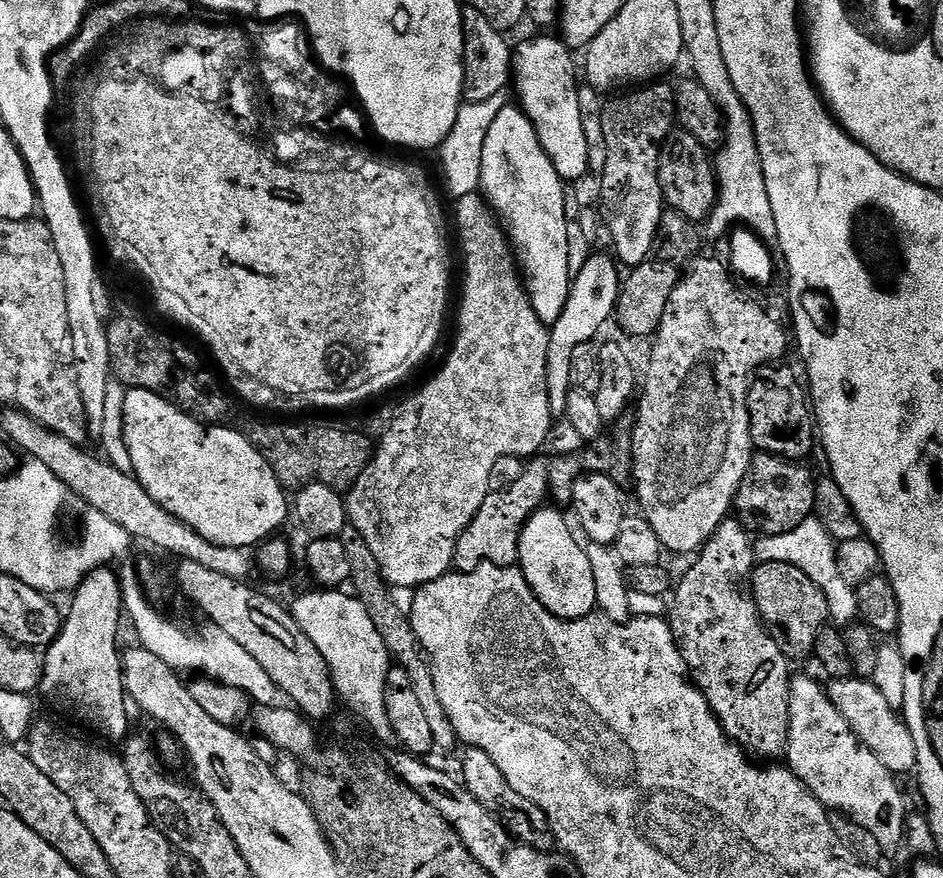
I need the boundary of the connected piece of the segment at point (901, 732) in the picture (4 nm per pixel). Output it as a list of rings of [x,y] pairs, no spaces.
[[[833,679],[827,685],[826,691],[836,709],[842,714],[842,718],[846,718],[853,732],[860,737],[860,743],[867,746],[893,774],[908,772],[911,768],[913,771],[916,764],[915,748],[908,725],[904,723],[901,713],[886,702],[886,698],[871,679]]]

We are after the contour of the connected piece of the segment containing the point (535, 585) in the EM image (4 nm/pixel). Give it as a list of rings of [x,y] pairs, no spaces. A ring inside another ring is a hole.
[[[548,507],[533,512],[524,525],[520,533],[518,567],[533,596],[549,612],[561,620],[581,620],[584,616],[593,615],[597,607],[594,574],[584,552],[585,545],[576,541],[563,514]]]

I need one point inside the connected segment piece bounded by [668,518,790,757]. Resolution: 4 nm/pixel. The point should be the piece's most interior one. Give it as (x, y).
(742, 671)

